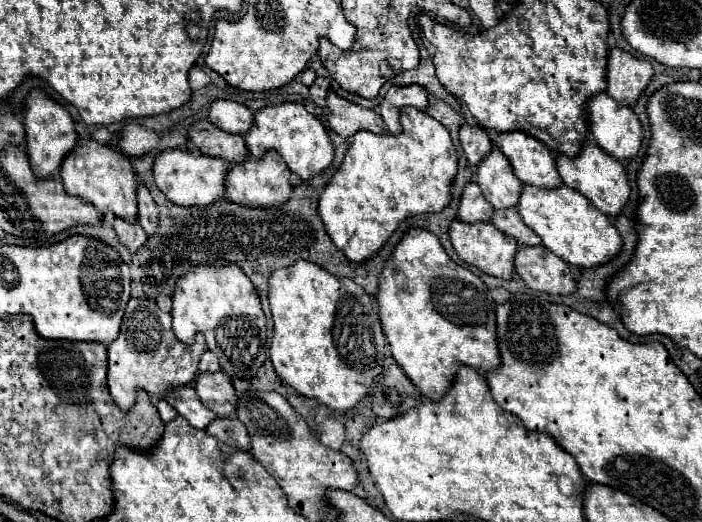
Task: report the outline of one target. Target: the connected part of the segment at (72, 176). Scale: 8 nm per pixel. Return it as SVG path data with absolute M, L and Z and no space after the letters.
M80 139L74 153L70 153L64 159L60 167L60 177L68 195L76 195L90 201L102 213L114 213L120 219L136 221L138 181L136 181L136 173L130 159L126 159L120 151L108 145L100 145L94 139Z

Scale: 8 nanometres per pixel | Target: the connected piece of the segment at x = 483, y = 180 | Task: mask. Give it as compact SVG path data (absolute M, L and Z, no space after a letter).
M490 151L474 175L474 181L482 187L486 201L494 209L516 207L522 191L522 181L514 175L510 161L500 151Z

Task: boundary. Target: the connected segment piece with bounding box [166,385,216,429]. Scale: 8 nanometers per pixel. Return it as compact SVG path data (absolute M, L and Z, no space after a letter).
M180 387L174 389L172 393L166 395L166 401L182 415L186 417L196 429L206 429L210 425L210 421L216 419L216 413L212 413L208 407L202 405L202 401L198 399L194 387Z

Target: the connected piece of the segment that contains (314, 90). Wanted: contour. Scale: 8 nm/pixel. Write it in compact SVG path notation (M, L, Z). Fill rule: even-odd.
M316 77L314 85L310 87L310 97L312 97L312 101L314 101L318 107L326 107L326 93L328 93L328 89L330 89L328 79Z

